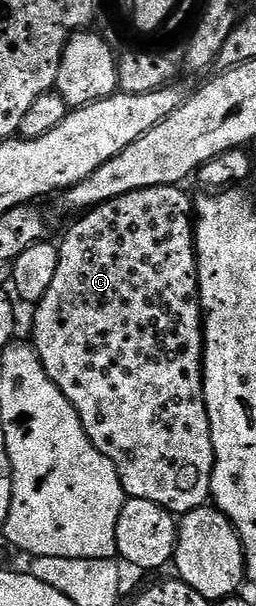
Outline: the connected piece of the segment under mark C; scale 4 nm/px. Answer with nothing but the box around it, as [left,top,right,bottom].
[32,185,214,516]

